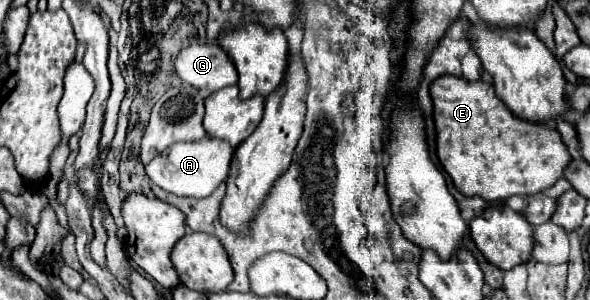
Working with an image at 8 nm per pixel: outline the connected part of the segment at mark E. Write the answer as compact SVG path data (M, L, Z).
M441 76L441 80L433 80L429 86L429 94L433 100L433 120L435 120L435 152L445 168L445 172L453 178L455 188L463 196L481 196L487 202L505 200L509 196L531 196L541 192L543 188L553 186L561 176L565 166L571 162L571 156L561 142L561 134L547 124L531 124L521 118L515 118L507 112L505 104L497 98L493 84L483 80L471 82L459 76Z

